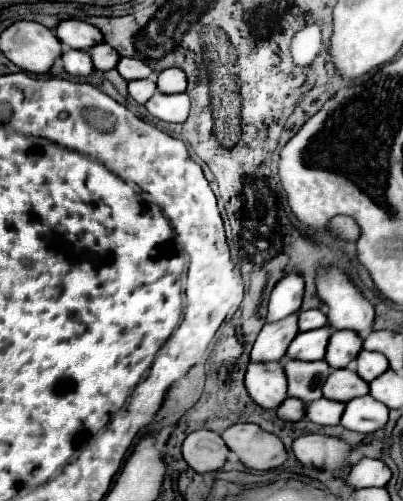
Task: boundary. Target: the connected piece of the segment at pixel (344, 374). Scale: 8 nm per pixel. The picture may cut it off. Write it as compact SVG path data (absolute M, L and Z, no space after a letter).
M351 368L333 370L323 384L323 396L337 402L349 402L351 398L365 394L369 394L369 384L363 382L363 378L359 378Z

